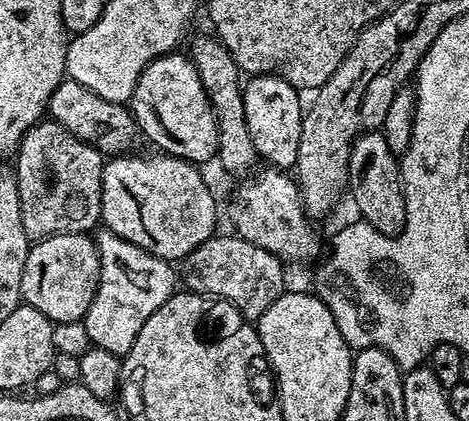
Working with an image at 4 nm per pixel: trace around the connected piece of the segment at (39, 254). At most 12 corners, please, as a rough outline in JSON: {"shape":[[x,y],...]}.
{"shape":[[58,234],[27,251],[22,301],[82,322],[99,283],[94,237]]}

